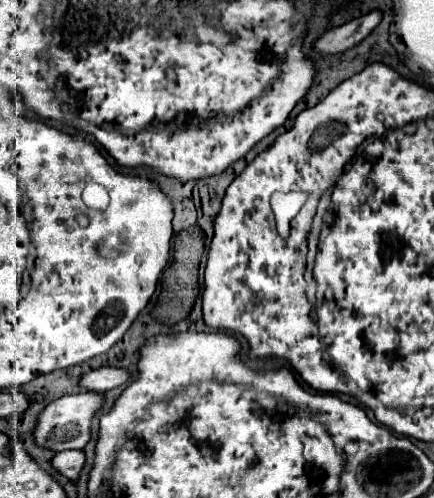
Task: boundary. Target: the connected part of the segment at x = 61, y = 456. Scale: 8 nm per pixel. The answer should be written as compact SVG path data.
M60 451L52 459L52 465L72 481L76 481L80 477L80 473L84 469L84 463L86 463L84 451Z

